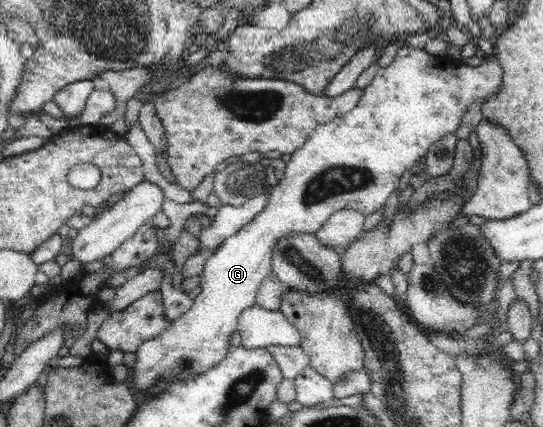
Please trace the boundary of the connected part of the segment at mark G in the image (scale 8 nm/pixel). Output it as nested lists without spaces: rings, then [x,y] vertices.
[[[399,47],[397,57],[393,60],[390,66],[378,69],[378,74],[375,74],[374,80],[364,89],[364,93],[354,110],[343,115],[342,118],[336,118],[335,120],[332,120],[332,122],[316,127],[314,133],[312,133],[310,138],[306,140],[306,144],[304,144],[300,150],[296,150],[292,155],[287,157],[288,165],[284,169],[284,180],[280,180],[278,186],[273,187],[270,199],[267,200],[266,206],[263,207],[263,209],[256,214],[249,223],[246,223],[235,235],[226,238],[226,240],[222,242],[222,246],[219,246],[218,250],[215,250],[215,253],[206,260],[206,266],[203,267],[203,271],[200,274],[202,294],[200,294],[196,300],[193,300],[194,306],[191,306],[191,308],[184,313],[184,316],[171,322],[171,325],[167,327],[165,331],[162,331],[159,335],[155,335],[153,339],[147,339],[146,342],[143,342],[137,348],[137,351],[135,352],[136,366],[134,366],[134,374],[132,374],[132,376],[134,376],[134,378],[132,378],[132,386],[136,386],[136,390],[146,390],[146,388],[150,388],[152,384],[158,382],[158,376],[164,376],[164,380],[166,380],[166,382],[171,382],[171,384],[173,381],[186,381],[190,377],[205,373],[206,370],[210,370],[212,366],[216,365],[217,362],[220,362],[229,351],[226,350],[226,348],[228,348],[228,338],[230,338],[230,332],[236,330],[239,316],[244,310],[246,310],[246,308],[255,304],[260,285],[264,282],[268,274],[271,273],[271,256],[276,240],[292,234],[314,235],[314,232],[316,232],[316,230],[328,220],[329,216],[332,216],[335,212],[342,209],[358,211],[364,215],[364,218],[375,212],[382,212],[386,201],[390,199],[390,196],[392,196],[399,187],[404,172],[412,170],[412,168],[414,168],[414,166],[416,166],[416,164],[429,153],[428,148],[431,148],[434,142],[442,140],[442,138],[445,138],[448,134],[456,134],[461,126],[461,119],[467,112],[467,109],[472,106],[472,104],[480,104],[482,106],[482,104],[486,102],[488,96],[498,94],[501,90],[502,83],[502,65],[499,64],[499,58],[495,54],[484,58],[479,66],[469,66],[460,62],[458,66],[454,64],[454,66],[446,68],[446,56],[444,55],[437,57],[428,54],[425,49]]]

